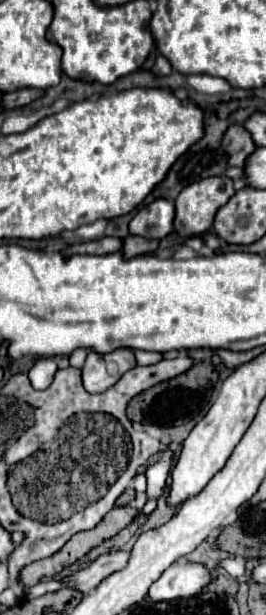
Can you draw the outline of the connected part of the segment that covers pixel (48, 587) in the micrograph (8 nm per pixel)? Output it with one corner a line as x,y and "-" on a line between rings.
52,580
52,582
40,582
36,584
32,590
28,590
28,598
36,598
36,596
42,596
42,594
48,594
48,592
56,592
62,588
62,582
58,580

